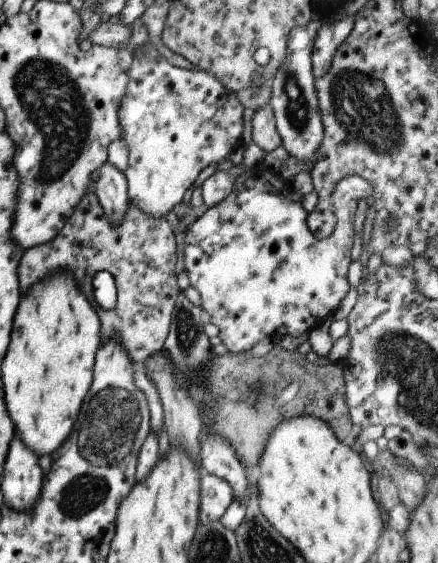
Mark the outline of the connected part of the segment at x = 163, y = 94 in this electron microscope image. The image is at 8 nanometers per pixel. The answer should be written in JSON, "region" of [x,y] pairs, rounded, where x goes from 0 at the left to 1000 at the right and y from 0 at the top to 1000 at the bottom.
{"region":[[[342,73],[324,80],[315,98],[304,101],[272,197],[276,247],[295,265],[285,313],[299,364],[356,389],[377,387],[406,361],[429,353],[457,306],[479,290],[521,284],[523,275],[546,261],[557,192],[541,169],[521,162],[484,131],[390,115]]]}

